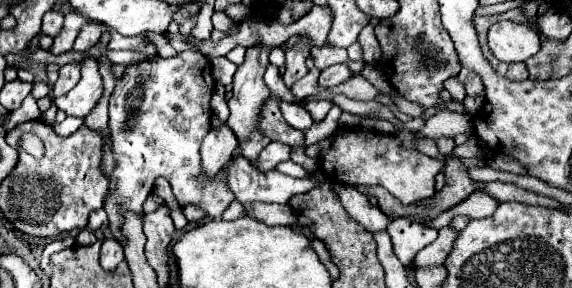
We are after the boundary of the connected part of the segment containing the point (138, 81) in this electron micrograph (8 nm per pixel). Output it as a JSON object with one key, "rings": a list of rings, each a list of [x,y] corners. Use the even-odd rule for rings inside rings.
{"rings":[[[196,48],[180,52],[174,58],[152,56],[150,60],[130,62],[116,82],[110,98],[110,134],[120,168],[116,168],[116,184],[110,184],[104,210],[108,212],[114,238],[122,244],[124,238],[120,236],[120,212],[116,212],[116,204],[128,204],[128,208],[142,214],[142,202],[152,192],[156,176],[164,176],[172,184],[180,206],[198,206],[212,220],[220,220],[222,212],[234,200],[226,184],[200,176],[198,150],[212,128],[210,98],[214,86],[212,66]]]}

